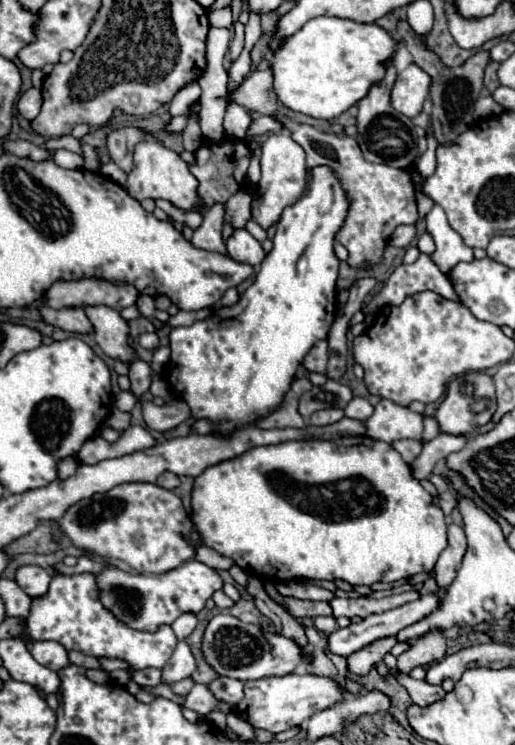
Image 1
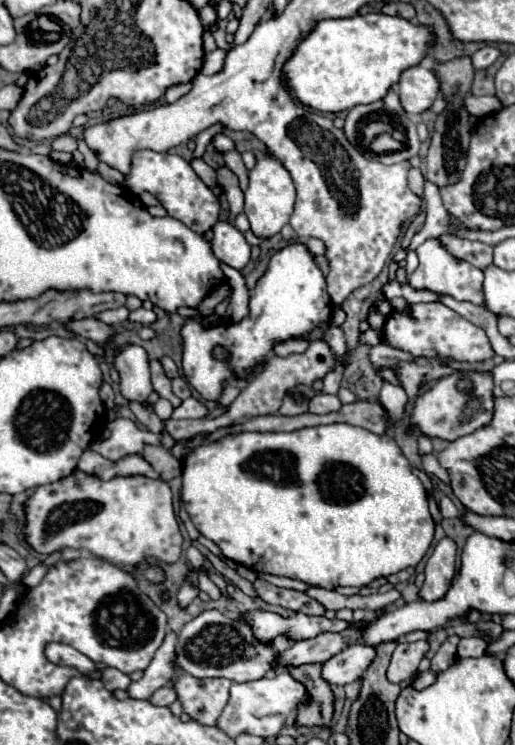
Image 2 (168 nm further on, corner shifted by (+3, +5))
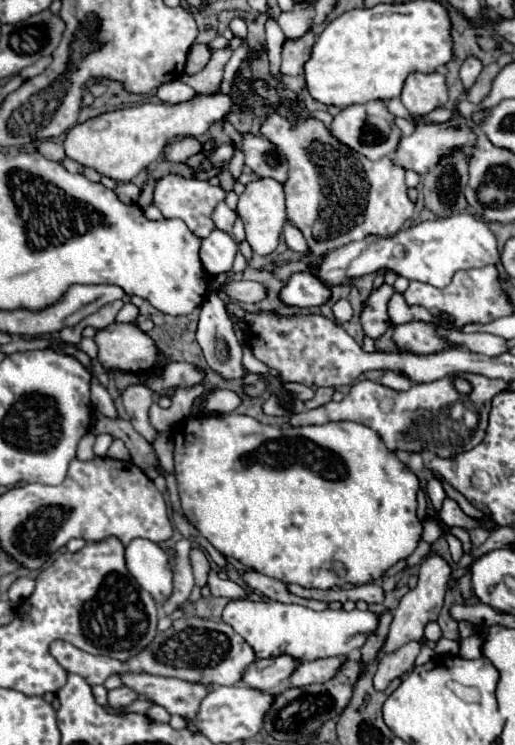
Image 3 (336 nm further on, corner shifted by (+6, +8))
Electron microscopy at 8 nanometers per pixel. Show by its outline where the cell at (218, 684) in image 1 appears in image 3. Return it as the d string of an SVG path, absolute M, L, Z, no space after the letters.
M123 673L121 681L133 687L139 695L153 699L153 703L163 705L171 715L181 715L193 721L199 713L199 705L213 685L191 683L175 677L161 677L151 673Z

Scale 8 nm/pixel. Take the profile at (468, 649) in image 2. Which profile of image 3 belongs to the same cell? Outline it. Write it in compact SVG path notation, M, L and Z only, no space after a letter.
M441 639L439 643L437 643L437 647L435 647L435 653L439 653L439 655L457 655L459 653L459 641L451 641L451 639Z

